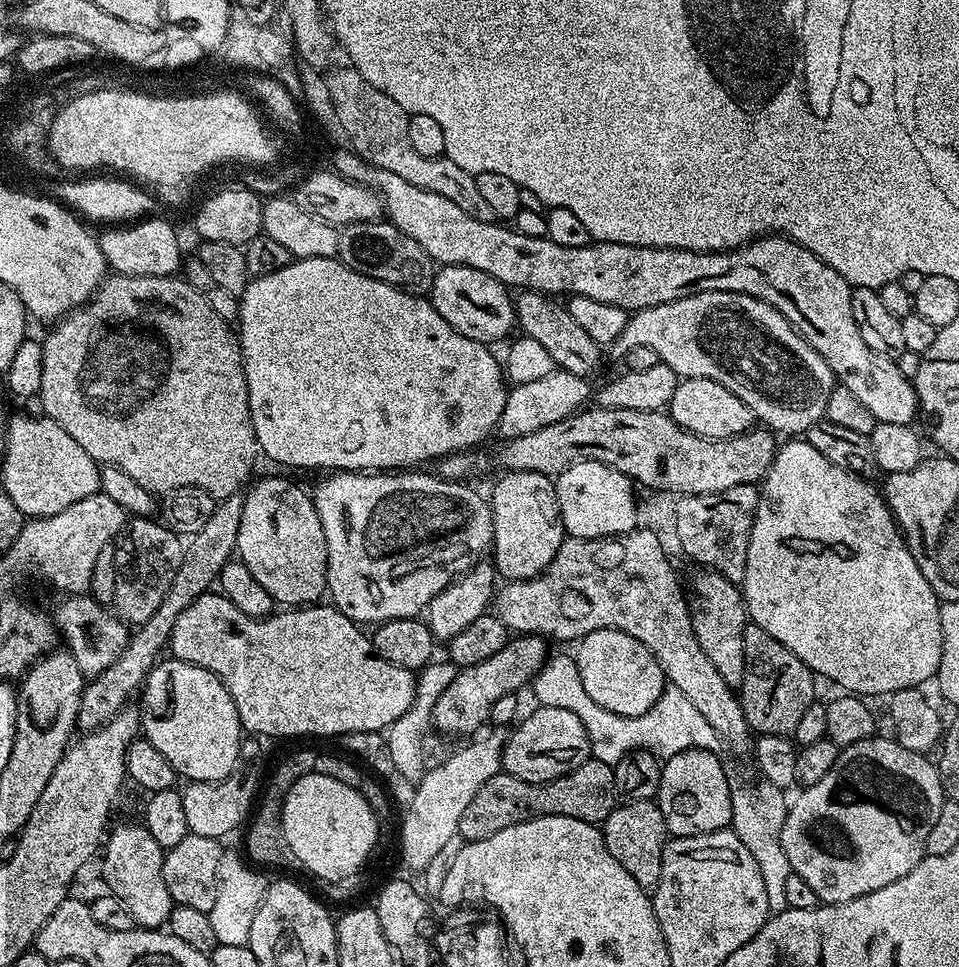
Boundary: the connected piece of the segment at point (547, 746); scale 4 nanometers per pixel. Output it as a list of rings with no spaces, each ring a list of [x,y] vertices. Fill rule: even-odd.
[[[536,706],[533,709],[528,717],[525,715],[508,733],[502,757],[503,771],[514,778],[541,784],[554,778],[562,778],[562,774],[570,774],[570,770],[582,766],[582,762],[590,759],[590,738],[578,714],[565,708]]]

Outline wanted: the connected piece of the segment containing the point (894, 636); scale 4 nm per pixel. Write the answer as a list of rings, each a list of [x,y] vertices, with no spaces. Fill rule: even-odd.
[[[788,438],[776,449],[776,457],[759,485],[760,501],[756,507],[754,526],[750,530],[750,546],[746,554],[746,574],[742,585],[744,607],[751,623],[756,624],[770,638],[778,638],[786,650],[790,650],[817,677],[825,676],[837,684],[837,689],[861,698],[872,696],[887,697],[889,694],[907,688],[920,688],[929,679],[935,677],[940,669],[942,658],[942,622],[939,620],[941,601],[934,594],[930,582],[922,578],[922,570],[918,570],[918,562],[914,562],[914,554],[909,550],[904,534],[896,524],[892,511],[884,501],[881,489],[876,488],[867,479],[855,476],[853,472],[842,470],[842,466],[834,466],[810,446],[807,439]]]

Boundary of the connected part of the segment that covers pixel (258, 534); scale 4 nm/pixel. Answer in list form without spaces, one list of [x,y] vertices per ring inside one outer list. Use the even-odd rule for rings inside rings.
[[[280,476],[258,480],[244,496],[242,526],[238,526],[236,539],[238,559],[259,584],[266,586],[277,605],[315,605],[328,586],[326,534],[322,534],[318,510],[311,495],[303,492],[294,481],[283,480]]]

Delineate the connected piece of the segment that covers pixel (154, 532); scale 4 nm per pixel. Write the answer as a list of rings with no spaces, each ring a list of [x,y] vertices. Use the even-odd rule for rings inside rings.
[[[132,518],[125,523],[120,535],[114,541],[116,549],[116,581],[111,603],[115,611],[129,625],[138,626],[162,606],[174,574],[182,562],[184,544],[181,537],[156,518]]]

